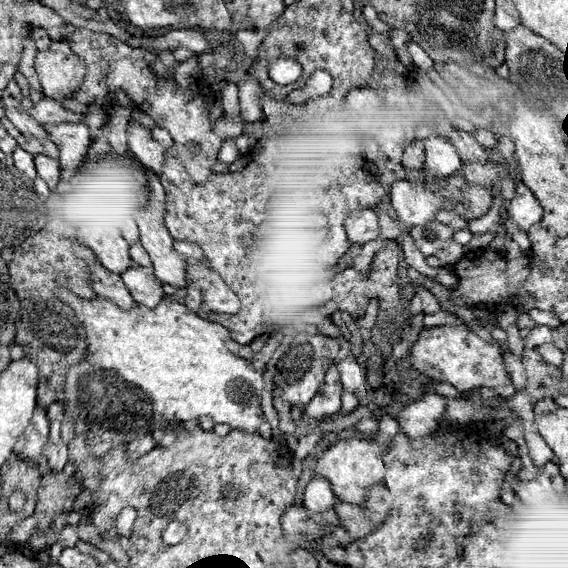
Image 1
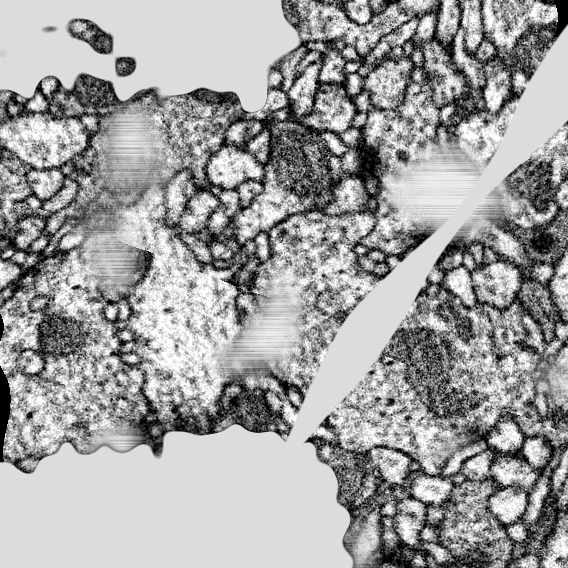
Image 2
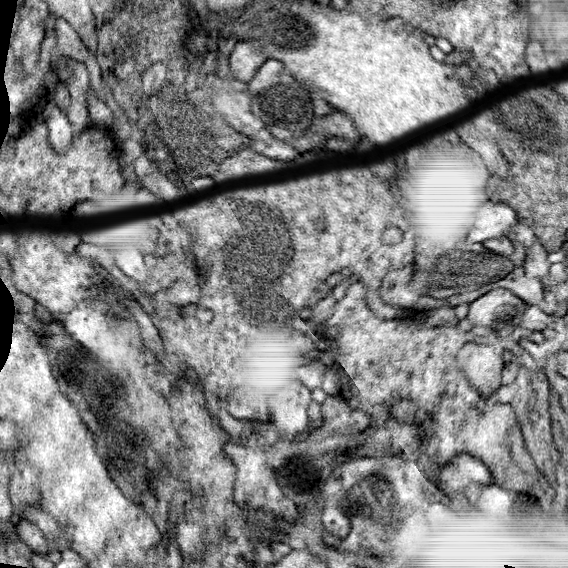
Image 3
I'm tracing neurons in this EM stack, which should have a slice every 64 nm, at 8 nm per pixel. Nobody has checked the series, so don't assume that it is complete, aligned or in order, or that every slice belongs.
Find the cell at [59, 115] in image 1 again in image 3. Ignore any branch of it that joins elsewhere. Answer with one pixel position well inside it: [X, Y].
[534, 319]

